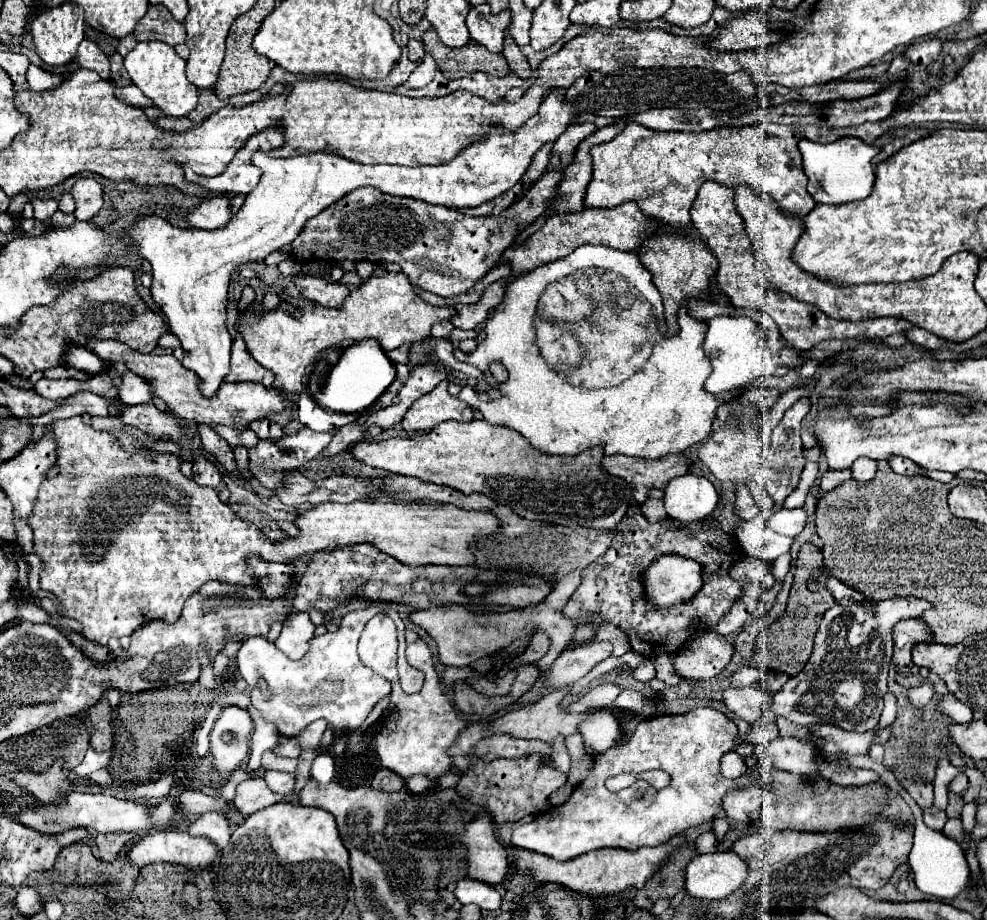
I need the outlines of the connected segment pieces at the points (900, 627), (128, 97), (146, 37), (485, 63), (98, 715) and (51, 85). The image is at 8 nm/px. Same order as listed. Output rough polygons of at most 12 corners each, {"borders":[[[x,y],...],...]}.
{"borders":[[[918,619],[896,623],[894,657],[910,665],[912,645],[928,643],[926,627]],[[134,83],[116,87],[116,97],[142,109],[152,101]],[[164,5],[136,23],[138,41],[186,41],[186,29]],[[436,29],[422,37],[446,79],[474,71],[496,77],[510,73],[502,53],[480,43],[450,49],[440,43]],[[106,695],[86,711],[90,717],[90,745],[96,751],[112,747]],[[36,65],[28,67],[26,79],[32,91],[50,91],[64,81]]]}

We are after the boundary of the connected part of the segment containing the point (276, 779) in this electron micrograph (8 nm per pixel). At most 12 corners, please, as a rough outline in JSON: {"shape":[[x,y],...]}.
{"shape":[[266,771],[268,787],[284,801],[298,803],[292,773]]}

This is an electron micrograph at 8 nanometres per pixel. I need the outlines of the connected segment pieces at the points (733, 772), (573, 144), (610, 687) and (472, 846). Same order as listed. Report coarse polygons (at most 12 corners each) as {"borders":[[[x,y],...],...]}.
{"borders":[[[736,751],[724,753],[720,771],[736,779],[748,771],[744,757]],[[592,123],[570,125],[554,143],[550,165],[568,165],[578,143],[596,131]],[[600,683],[570,705],[572,713],[606,709],[622,693],[620,685]],[[488,815],[460,833],[470,849],[468,877],[506,879],[508,853]]]}

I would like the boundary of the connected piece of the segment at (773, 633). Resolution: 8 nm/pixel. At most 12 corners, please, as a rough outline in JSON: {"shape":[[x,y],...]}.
{"shape":[[802,545],[784,617],[758,635],[750,665],[802,671],[824,611],[836,605],[824,587],[816,545]]}

